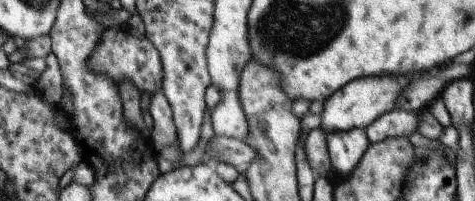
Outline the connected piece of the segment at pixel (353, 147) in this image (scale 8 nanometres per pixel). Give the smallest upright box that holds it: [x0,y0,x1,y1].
[326,128,370,176]

